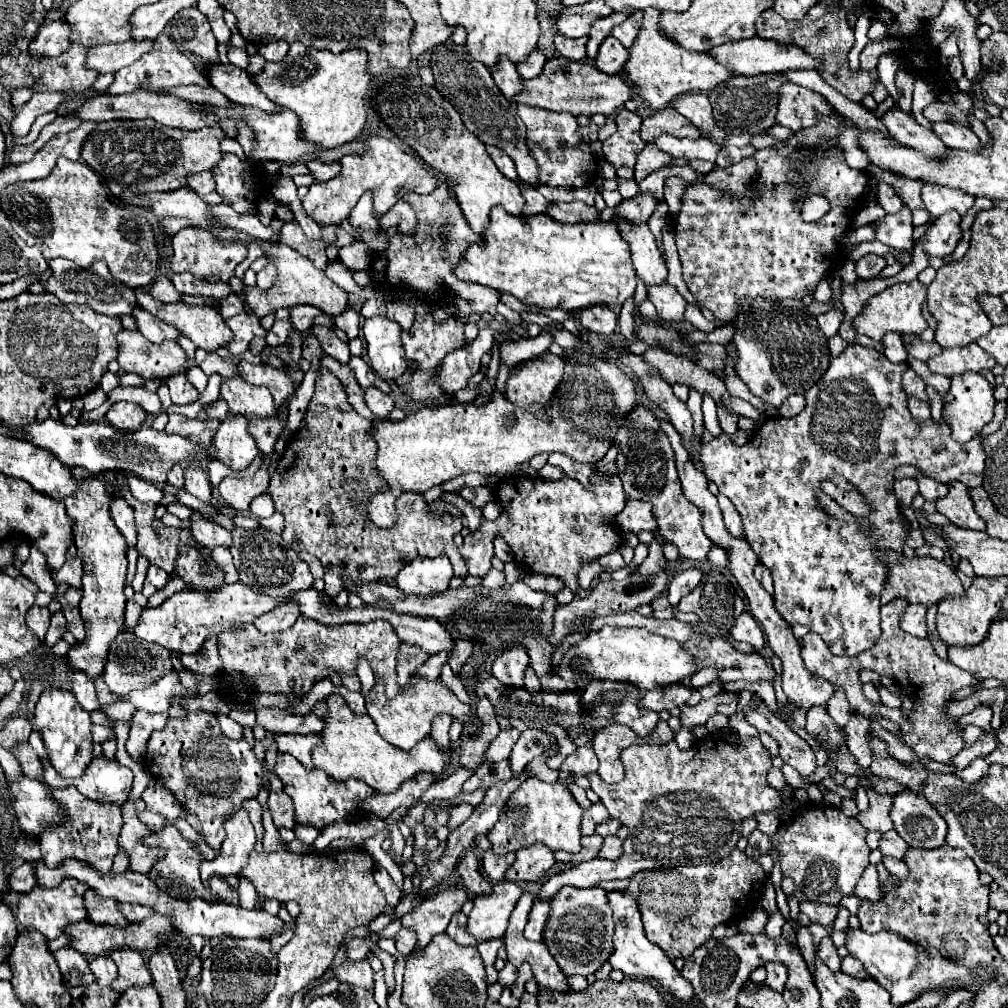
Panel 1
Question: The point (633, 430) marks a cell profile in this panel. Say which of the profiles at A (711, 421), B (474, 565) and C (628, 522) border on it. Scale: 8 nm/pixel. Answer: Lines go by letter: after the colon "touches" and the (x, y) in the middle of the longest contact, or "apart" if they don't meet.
A: apart
B: touches (623, 488)
C: touches (652, 509)

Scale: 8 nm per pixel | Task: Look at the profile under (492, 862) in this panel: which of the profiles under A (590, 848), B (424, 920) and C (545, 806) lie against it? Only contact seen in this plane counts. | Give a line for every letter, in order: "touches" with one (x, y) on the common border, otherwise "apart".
A: apart
B: apart
C: touches (501, 854)

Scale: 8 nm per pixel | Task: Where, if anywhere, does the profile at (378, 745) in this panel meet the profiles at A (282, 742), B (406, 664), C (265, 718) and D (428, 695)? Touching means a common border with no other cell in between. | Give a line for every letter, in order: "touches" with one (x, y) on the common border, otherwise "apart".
A: touches (313, 750)
B: apart
C: touches (323, 726)
D: touches (388, 741)

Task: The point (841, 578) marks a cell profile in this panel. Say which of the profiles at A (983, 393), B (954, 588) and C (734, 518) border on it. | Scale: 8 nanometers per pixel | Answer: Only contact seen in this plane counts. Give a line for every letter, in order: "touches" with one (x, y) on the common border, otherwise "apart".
A: touches (956, 439)
B: touches (887, 567)
C: touches (737, 511)

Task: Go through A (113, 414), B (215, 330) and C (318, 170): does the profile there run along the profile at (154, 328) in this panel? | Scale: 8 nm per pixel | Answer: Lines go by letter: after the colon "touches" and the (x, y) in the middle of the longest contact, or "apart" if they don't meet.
A: apart
B: touches (160, 319)
C: apart

